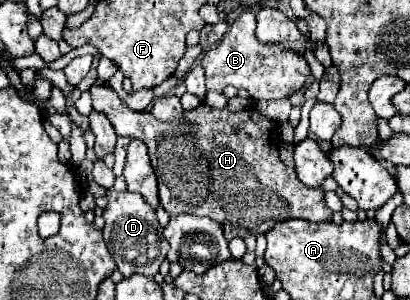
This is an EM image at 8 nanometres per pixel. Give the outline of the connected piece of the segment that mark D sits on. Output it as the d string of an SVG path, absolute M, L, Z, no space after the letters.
M108 190L106 198L108 198L108 206L104 208L104 214L102 214L106 220L104 240L108 244L108 250L112 252L112 258L118 270L124 276L130 276L134 272L154 276L157 283L163 283L164 277L160 275L158 268L168 254L168 242L162 236L162 226L158 224L152 206L148 206L148 202L138 192L132 194L128 190L126 192Z

